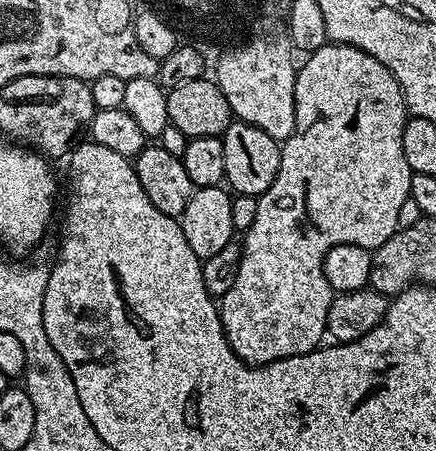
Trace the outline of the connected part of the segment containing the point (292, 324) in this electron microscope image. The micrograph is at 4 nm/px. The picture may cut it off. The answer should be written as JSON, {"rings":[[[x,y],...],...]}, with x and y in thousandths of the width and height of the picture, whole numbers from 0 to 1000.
{"rings":[[[750,93],[741,106],[709,118],[695,133],[702,135],[695,142],[690,135],[688,149],[681,153],[683,171],[674,184],[674,295],[658,310],[644,313],[642,377],[633,386],[624,412],[615,412],[606,432],[592,437],[587,492],[578,492],[578,501],[564,512],[560,530],[553,534],[555,570],[550,590],[541,599],[541,625],[532,625],[532,643],[523,643],[523,652],[514,652],[505,661],[509,721],[521,749],[528,752],[532,776],[560,805],[576,812],[622,807],[651,794],[693,789],[700,780],[720,778],[741,761],[743,747],[750,743],[748,707],[761,663],[761,641],[739,596],[752,554],[782,541],[814,541],[851,554],[869,550],[881,537],[890,537],[890,528],[899,528],[906,514],[915,512],[917,457],[927,457],[927,448],[940,441],[945,384],[936,359],[927,353],[927,315],[922,313],[927,279],[936,264],[931,220],[908,173],[890,155],[890,146],[862,137],[862,129],[853,129],[853,120],[835,120],[835,111],[764,93]]]}

